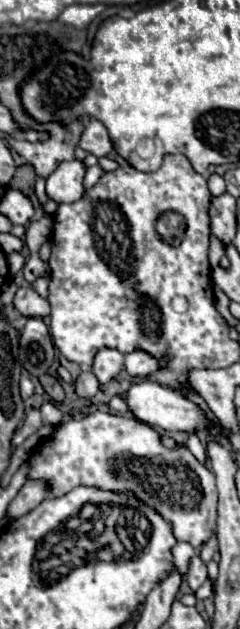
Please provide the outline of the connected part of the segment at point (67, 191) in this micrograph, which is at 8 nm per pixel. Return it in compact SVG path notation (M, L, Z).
M80 160L58 164L56 170L46 178L46 194L56 204L76 202L84 194L82 178L84 178L84 164Z

